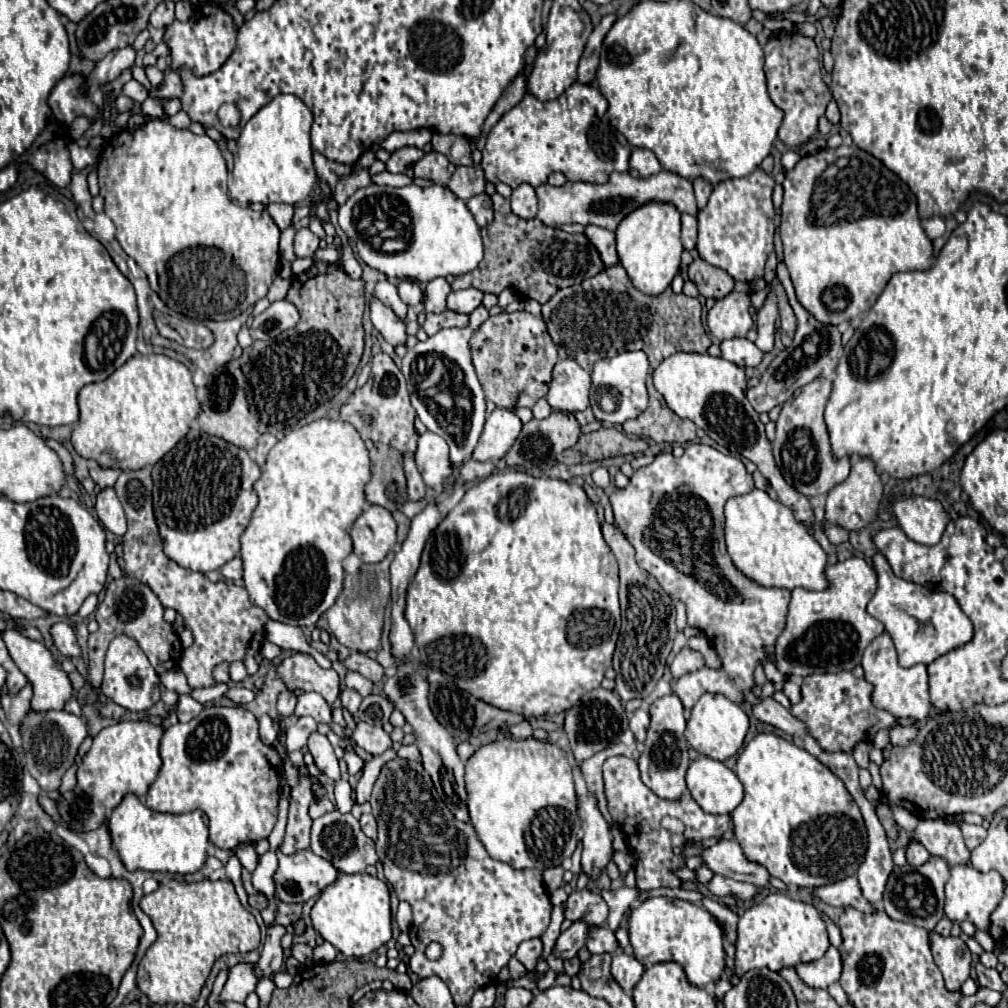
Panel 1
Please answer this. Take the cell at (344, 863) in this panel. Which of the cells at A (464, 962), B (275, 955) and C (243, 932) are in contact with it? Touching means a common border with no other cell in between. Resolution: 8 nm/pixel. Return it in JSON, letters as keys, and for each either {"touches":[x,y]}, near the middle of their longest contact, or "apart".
{"A":{"touches":[375,851]},"B":"apart","C":"apart"}

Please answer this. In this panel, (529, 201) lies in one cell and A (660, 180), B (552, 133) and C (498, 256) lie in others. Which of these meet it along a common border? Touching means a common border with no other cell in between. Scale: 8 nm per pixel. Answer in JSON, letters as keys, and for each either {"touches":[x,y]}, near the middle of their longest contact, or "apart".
{"A":{"touches":[537,202]},"B":{"touches":[526,183]},"C":{"touches":[516,213]}}

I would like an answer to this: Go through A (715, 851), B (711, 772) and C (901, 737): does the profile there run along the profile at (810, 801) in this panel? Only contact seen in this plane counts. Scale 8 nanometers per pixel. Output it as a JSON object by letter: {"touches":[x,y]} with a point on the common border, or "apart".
{"A":{"touches":[751,859]},"B":{"touches":[743,792]},"C":"apart"}

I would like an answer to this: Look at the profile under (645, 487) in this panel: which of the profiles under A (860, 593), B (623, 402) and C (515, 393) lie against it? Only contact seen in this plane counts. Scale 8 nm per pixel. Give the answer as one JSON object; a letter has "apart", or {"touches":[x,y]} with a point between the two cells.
{"A":{"touches":[784,626]},"B":"apart","C":"apart"}

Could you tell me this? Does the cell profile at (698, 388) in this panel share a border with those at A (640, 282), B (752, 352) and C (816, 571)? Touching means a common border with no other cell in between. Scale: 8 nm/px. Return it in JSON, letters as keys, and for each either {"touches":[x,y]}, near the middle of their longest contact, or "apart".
{"A":"apart","B":{"touches":[732,362]},"C":{"touches":[794,516]}}

